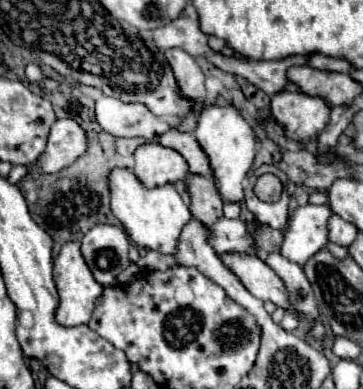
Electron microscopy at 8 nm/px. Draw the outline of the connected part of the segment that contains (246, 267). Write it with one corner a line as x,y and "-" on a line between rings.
218,254
218,256
252,296
260,300
270,300
276,306
290,310
288,294
282,280
274,274
274,270
270,270
266,262
262,262
258,256
248,254

